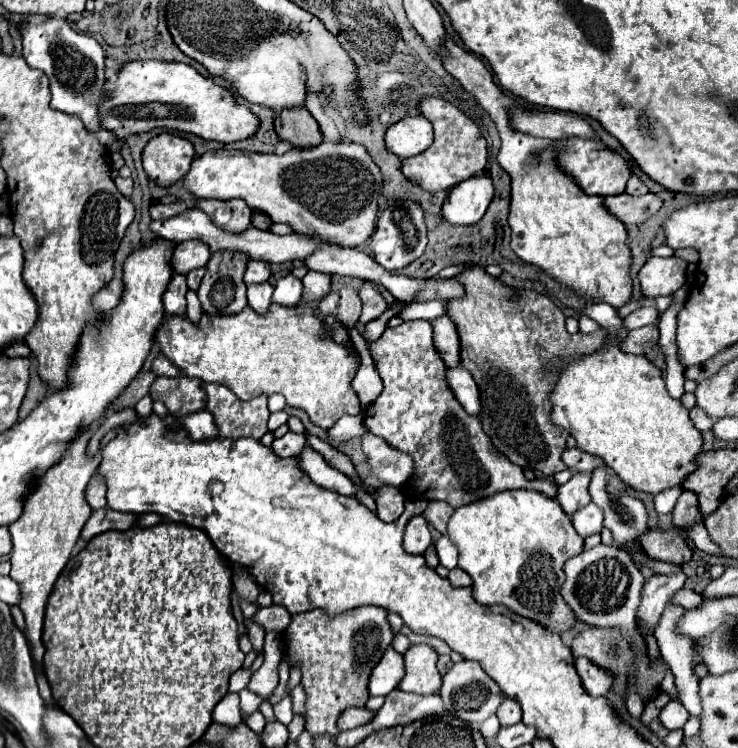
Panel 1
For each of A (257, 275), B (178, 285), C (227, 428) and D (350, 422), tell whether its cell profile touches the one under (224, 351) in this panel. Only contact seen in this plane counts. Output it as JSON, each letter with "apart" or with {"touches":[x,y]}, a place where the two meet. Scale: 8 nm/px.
{"A":"apart","B":{"touches":[174,314]},"C":{"touches":[234,393]},"D":{"touches":[342,415]}}

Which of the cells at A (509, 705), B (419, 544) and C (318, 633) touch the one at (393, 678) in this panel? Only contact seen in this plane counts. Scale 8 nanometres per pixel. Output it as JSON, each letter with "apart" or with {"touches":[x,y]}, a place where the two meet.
{"A":"apart","B":"apart","C":{"touches":[372,669]}}

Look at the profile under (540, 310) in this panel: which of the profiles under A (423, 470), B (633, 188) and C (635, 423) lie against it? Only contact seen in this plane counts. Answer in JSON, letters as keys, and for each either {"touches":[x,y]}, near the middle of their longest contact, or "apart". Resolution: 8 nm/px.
{"A":{"touches":[496,447]},"B":"apart","C":{"touches":[554,383]}}

